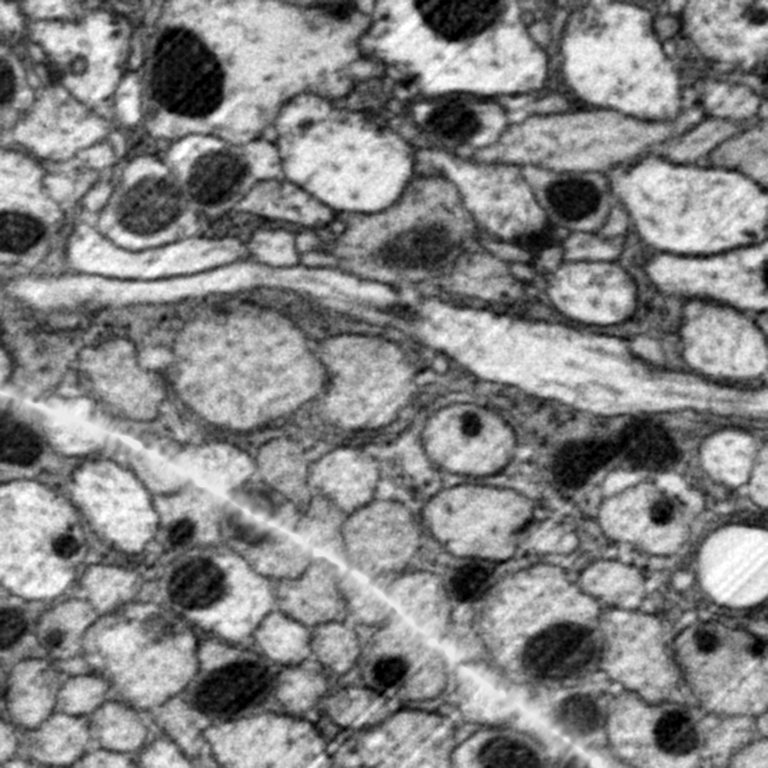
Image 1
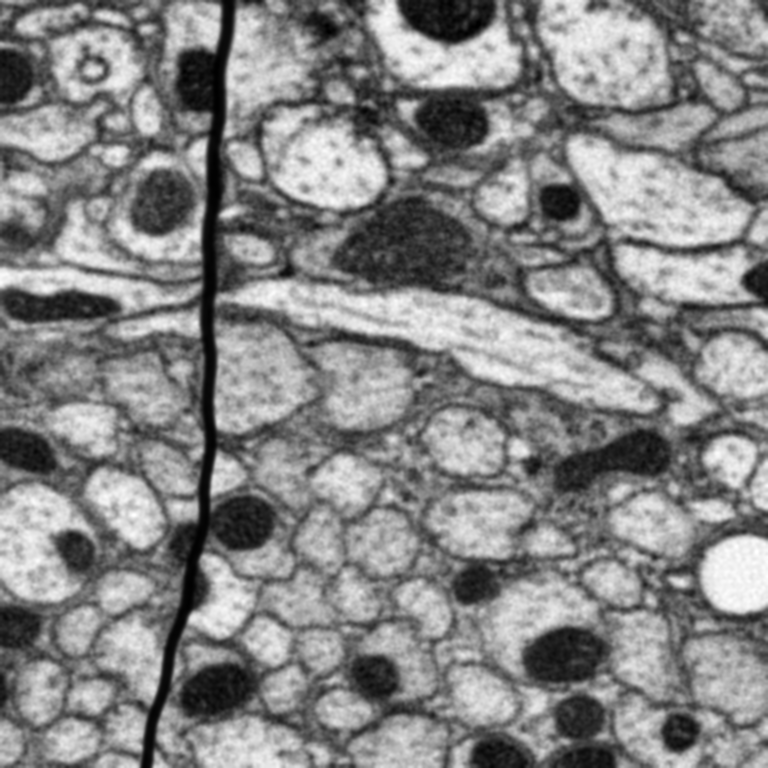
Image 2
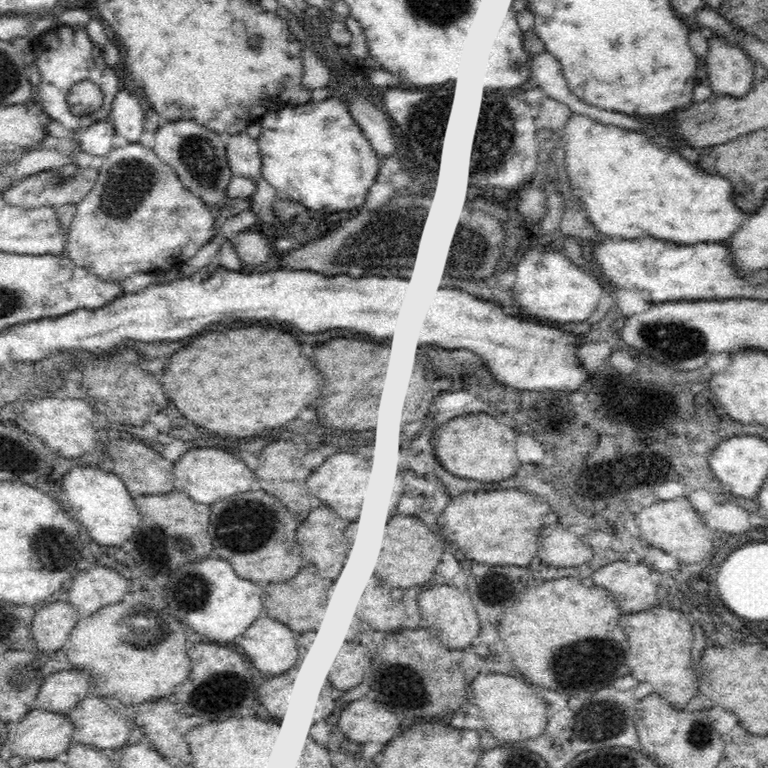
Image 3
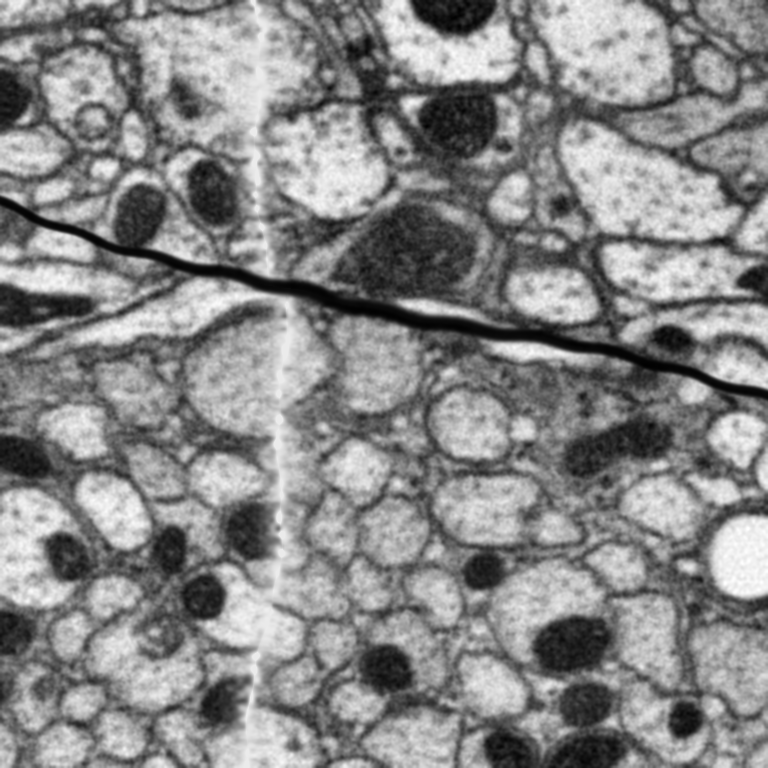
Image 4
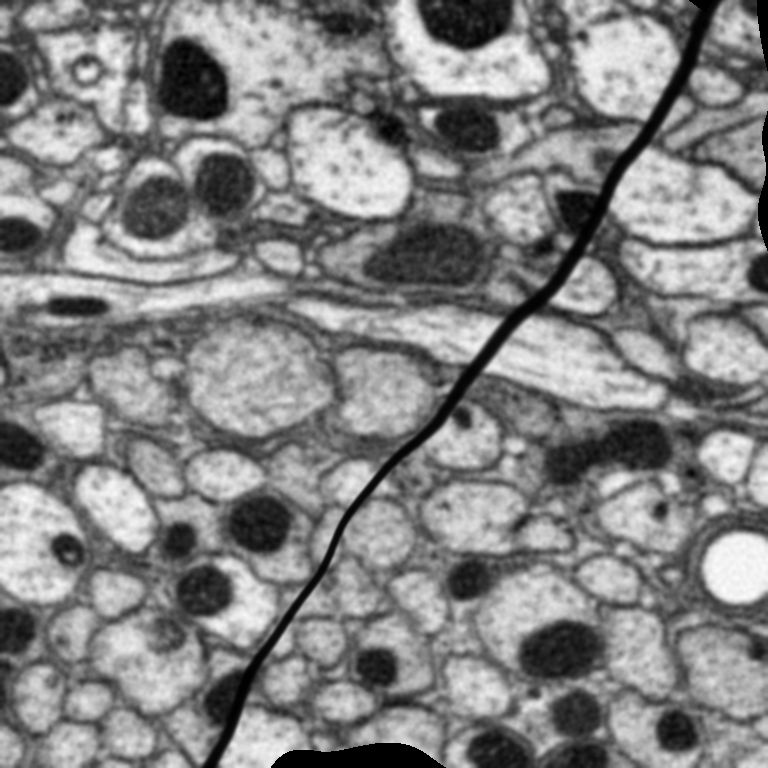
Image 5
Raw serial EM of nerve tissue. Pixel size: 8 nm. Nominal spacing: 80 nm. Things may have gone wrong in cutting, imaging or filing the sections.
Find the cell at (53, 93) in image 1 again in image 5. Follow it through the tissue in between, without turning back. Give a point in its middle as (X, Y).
(58, 132)

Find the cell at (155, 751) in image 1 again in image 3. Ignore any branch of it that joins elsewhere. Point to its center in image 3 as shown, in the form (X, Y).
(144, 765)

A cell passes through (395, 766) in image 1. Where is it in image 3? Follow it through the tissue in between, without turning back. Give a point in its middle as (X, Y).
(434, 764)

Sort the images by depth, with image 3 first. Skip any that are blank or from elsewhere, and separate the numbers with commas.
3, 4, 2, 5, 1

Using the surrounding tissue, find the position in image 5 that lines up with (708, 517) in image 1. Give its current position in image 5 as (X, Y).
(706, 516)

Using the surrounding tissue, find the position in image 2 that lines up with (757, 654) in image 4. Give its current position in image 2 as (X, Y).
(753, 667)

